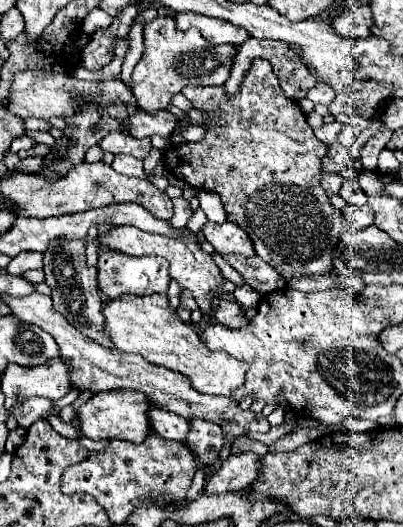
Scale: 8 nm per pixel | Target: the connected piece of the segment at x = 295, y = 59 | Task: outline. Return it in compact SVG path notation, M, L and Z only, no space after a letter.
M249 38L247 42L241 44L239 52L237 52L237 62L233 64L233 70L231 70L231 78L229 82L225 82L225 94L237 94L239 88L241 88L241 82L247 74L247 70L251 68L253 60L257 58L265 58L265 60L271 60L271 64L275 66L275 76L281 80L281 88L285 92L287 98L291 100L301 100L305 98L307 90L313 88L317 84L317 78L311 74L309 66L303 62L303 58L293 50L293 46L289 42L283 42L283 40L257 40L257 38Z

